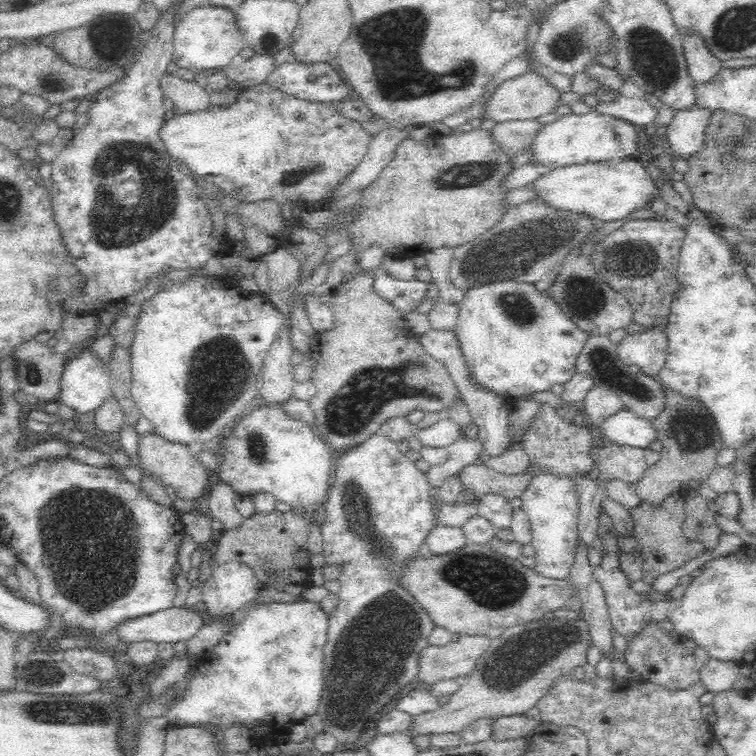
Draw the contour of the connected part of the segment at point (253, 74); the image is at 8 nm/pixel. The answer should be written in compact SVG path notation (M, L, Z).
M269 52L254 53L237 67L227 66L225 71L229 79L235 80L238 87L246 88L254 86L262 80L267 80L269 74L274 72L280 65L276 62L276 56Z

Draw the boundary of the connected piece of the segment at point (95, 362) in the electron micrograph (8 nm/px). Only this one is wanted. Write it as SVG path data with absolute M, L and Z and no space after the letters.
M84 351L83 353L74 354L65 366L62 382L60 387L59 402L72 408L76 416L86 414L90 411L96 411L106 400L113 396L111 382L114 376L111 367L100 361L92 352Z

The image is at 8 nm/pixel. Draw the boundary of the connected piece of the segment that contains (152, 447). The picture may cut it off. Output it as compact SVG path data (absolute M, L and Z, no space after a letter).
M155 432L139 438L139 460L144 472L150 474L159 483L170 485L176 495L192 504L201 504L212 486L213 474L188 451L188 446L164 440Z

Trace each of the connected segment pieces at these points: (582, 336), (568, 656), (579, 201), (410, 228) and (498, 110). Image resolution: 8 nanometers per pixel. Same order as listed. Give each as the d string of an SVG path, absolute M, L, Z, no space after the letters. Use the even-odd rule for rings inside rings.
M504 281L474 286L465 291L451 331L464 355L468 381L472 381L476 389L496 395L501 400L518 401L548 392L556 384L566 384L578 372L580 351L592 336L590 330L584 330L574 318L564 314L551 289L540 292L530 283Z
M581 616L576 620L556 620L544 617L536 621L512 626L502 636L492 640L488 651L480 658L478 666L465 679L461 680L459 690L451 694L450 701L446 701L443 707L440 707L437 711L417 714L415 716L415 725L407 733L416 735L428 732L436 734L458 732L468 722L472 722L476 718L484 718L484 716L492 716L492 714L508 716L527 713L532 707L536 707L538 702L556 684L560 684L560 680L576 678L583 666L588 664L587 652L592 646L592 636Z
M633 157L616 162L584 162L559 166L530 185L536 187L538 196L548 199L556 207L572 209L594 215L603 222L622 220L632 212L650 210L654 202L665 202L658 188L658 181L646 172L646 164Z
M481 127L449 136L432 133L420 142L412 138L404 140L392 156L392 162L374 183L364 188L363 197L352 209L352 212L360 211L361 215L351 228L351 247L360 255L366 247L377 242L387 253L394 255L401 251L417 254L423 248L454 249L472 242L510 212L512 206L508 206L506 196L512 188L507 186L507 182L516 172L512 164L515 156L506 153L492 130Z
M530 68L524 74L505 80L500 85L486 110L486 118L494 119L498 123L528 118L538 119L539 116L558 111L561 106L560 100L562 100L562 92L557 90L544 74L538 74Z

